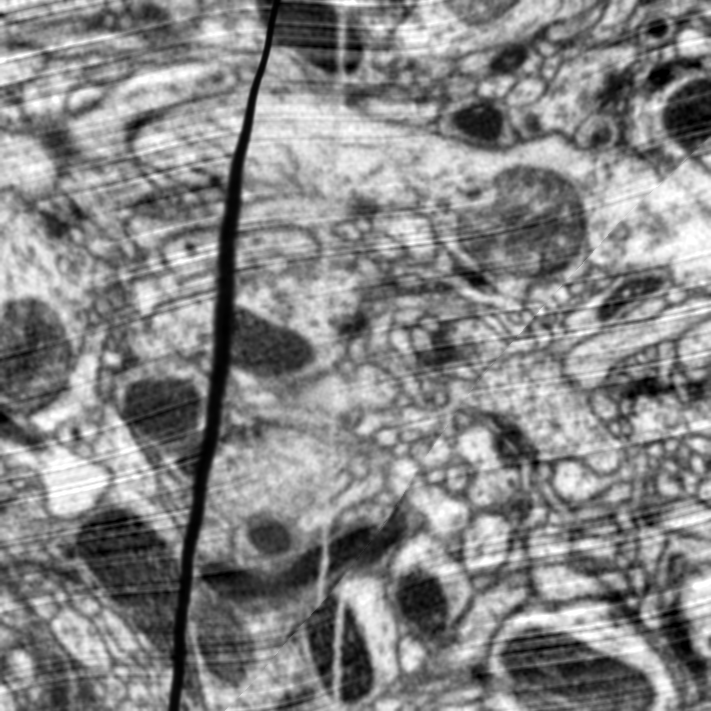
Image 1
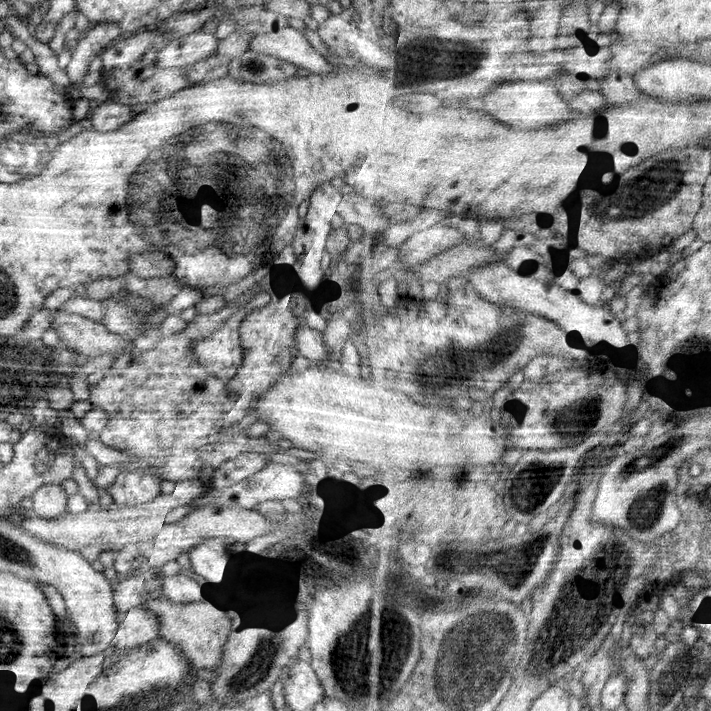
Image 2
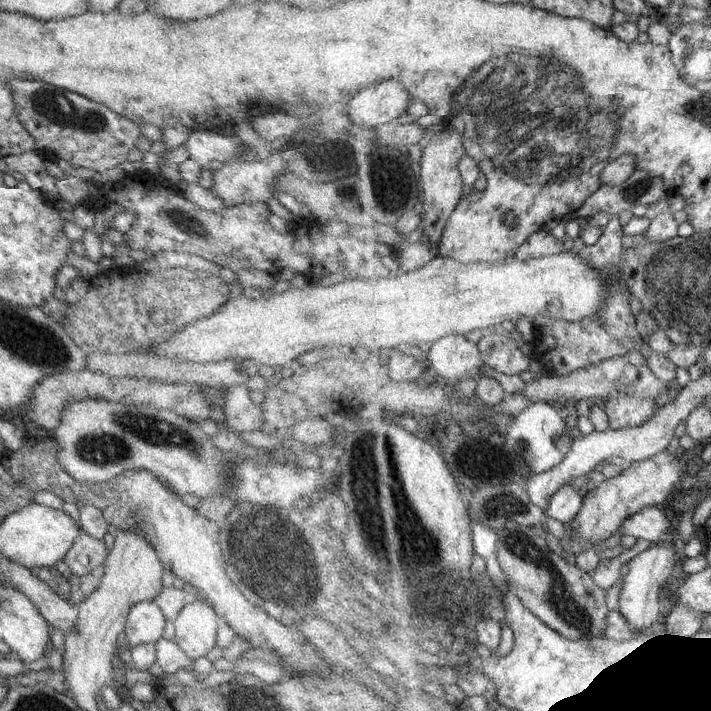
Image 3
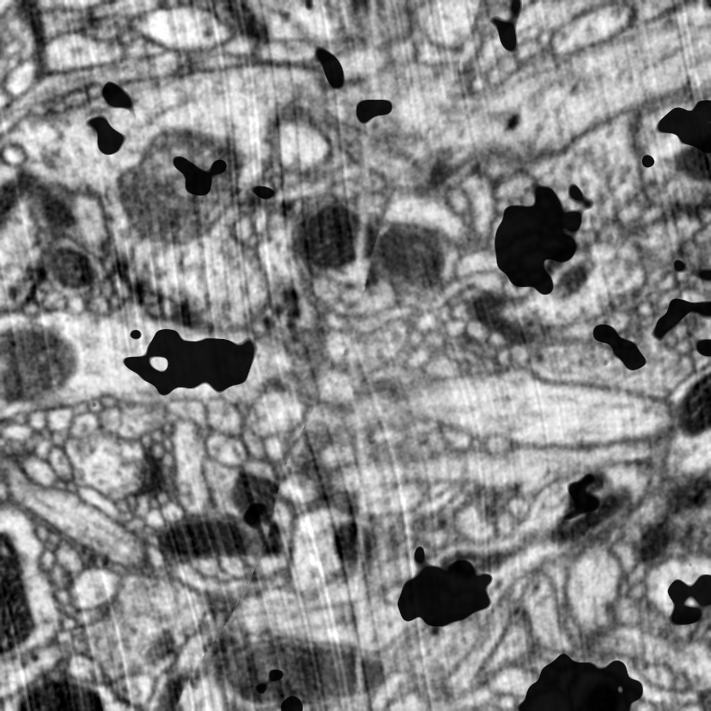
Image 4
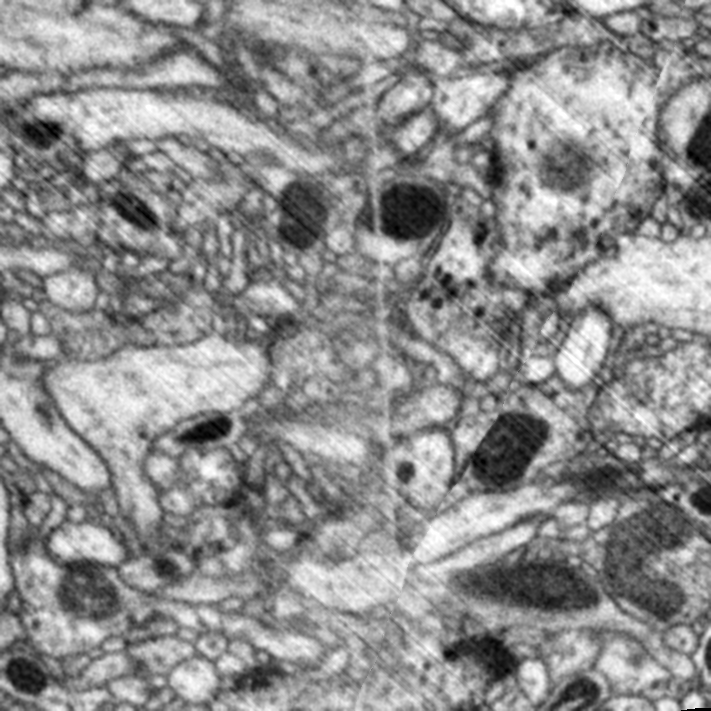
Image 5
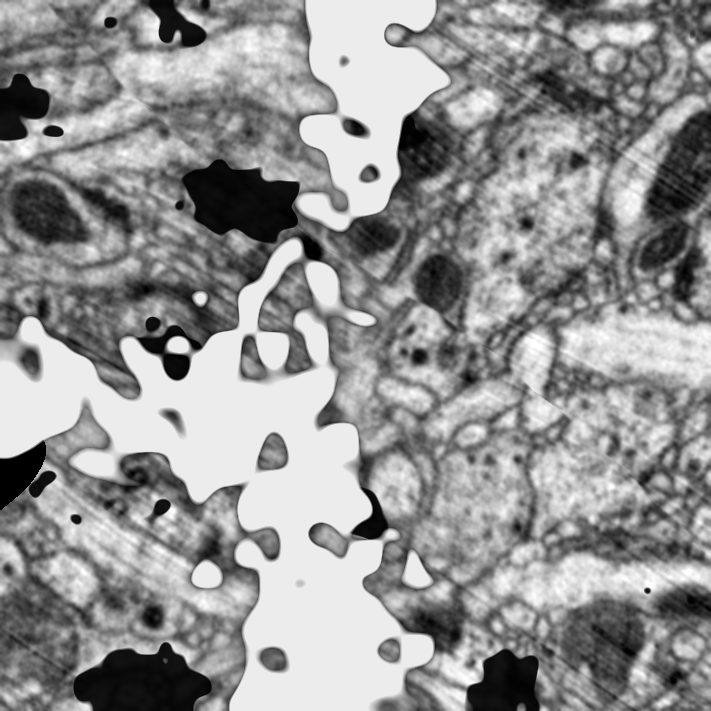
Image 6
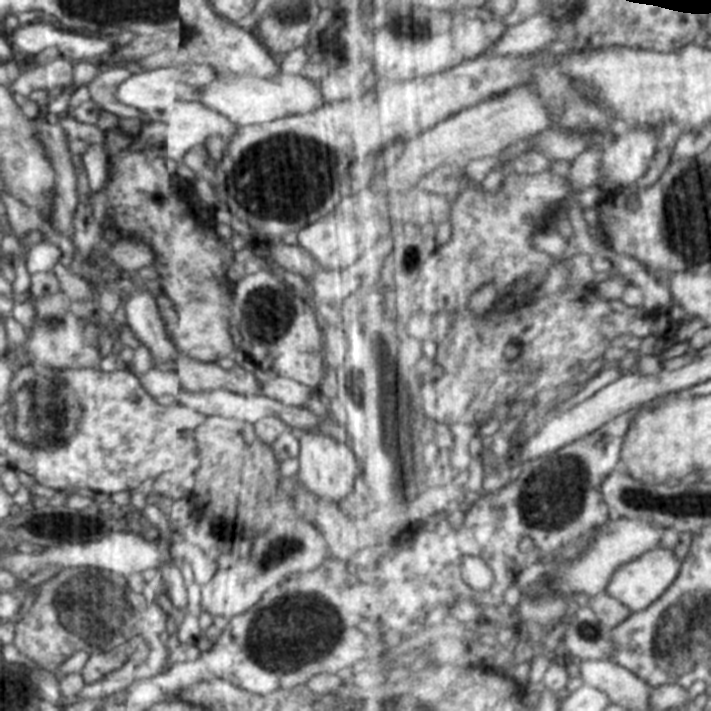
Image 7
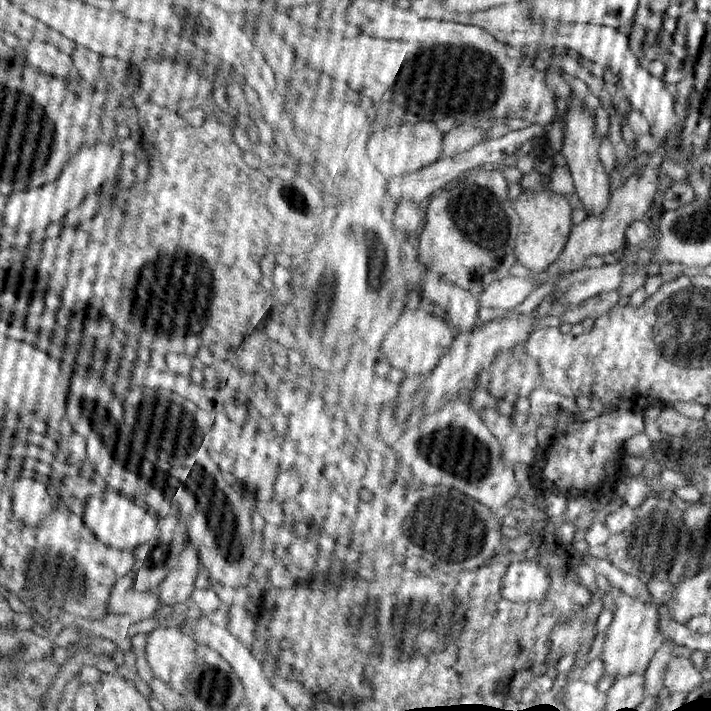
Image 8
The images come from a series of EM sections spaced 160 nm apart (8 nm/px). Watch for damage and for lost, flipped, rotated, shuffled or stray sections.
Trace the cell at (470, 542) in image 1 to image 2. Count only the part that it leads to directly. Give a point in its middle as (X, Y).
(217, 560)

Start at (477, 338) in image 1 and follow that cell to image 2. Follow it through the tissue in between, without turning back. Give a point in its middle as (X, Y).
(217, 352)

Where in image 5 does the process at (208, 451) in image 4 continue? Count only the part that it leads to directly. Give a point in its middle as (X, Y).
(533, 371)

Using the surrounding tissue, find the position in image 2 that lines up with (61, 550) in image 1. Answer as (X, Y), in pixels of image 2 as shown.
(649, 566)

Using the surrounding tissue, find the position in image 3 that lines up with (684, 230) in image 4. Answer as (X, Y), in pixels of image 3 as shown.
(2, 170)

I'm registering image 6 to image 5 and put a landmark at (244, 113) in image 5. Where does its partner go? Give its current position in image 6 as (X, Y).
(201, 123)

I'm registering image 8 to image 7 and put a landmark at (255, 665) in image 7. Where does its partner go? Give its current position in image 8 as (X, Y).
(478, 556)

